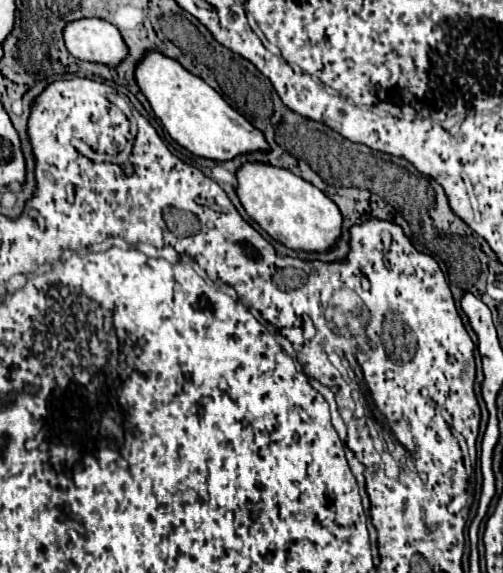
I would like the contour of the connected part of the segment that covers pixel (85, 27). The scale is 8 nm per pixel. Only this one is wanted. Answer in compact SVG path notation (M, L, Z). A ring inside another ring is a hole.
M84 18L68 24L64 42L74 58L110 68L116 68L128 56L128 46L120 30L102 18Z

